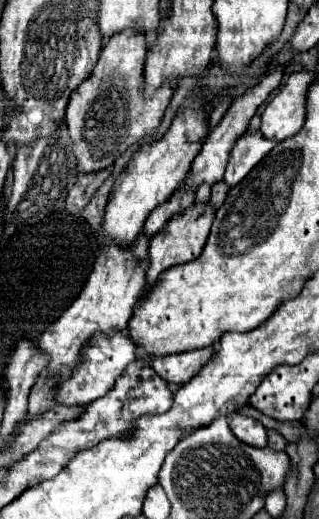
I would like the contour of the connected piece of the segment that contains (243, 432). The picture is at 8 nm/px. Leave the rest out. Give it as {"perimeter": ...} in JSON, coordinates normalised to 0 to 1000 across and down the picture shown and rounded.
{"perimeter":[[[737,798],[737,805],[718,805],[718,825],[768,855],[787,855],[799,863],[837,859],[837,829],[824,825],[818,813],[806,813],[787,802]]]}

